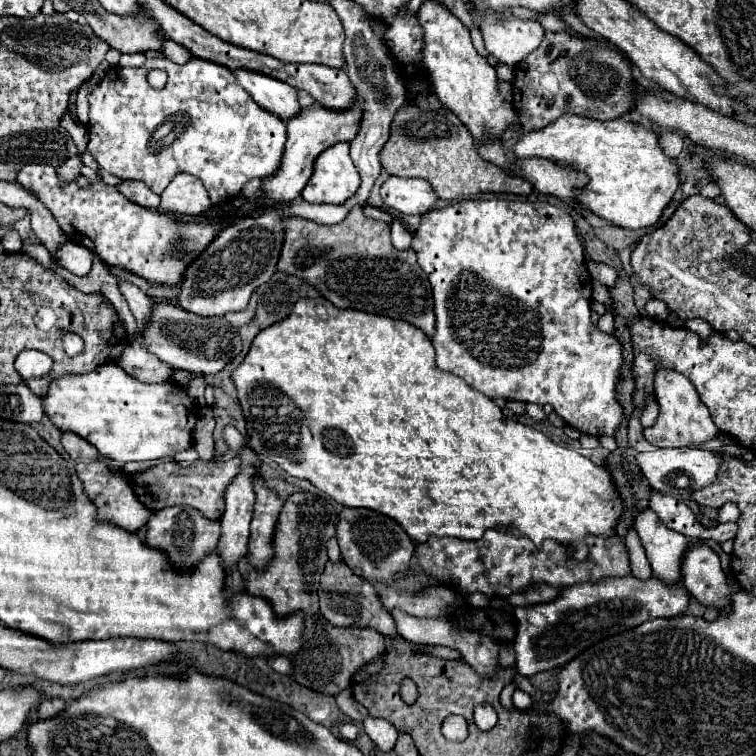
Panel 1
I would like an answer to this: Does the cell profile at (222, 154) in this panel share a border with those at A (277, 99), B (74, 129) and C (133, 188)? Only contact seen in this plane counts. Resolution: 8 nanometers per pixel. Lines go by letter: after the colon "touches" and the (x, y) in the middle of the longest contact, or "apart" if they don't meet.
A: touches (255, 101)
B: touches (88, 138)
C: touches (143, 183)

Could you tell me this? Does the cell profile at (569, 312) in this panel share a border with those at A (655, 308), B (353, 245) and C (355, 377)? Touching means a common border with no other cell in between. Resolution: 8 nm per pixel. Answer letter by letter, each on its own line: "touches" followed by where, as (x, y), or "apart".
A: apart
B: touches (430, 288)
C: touches (455, 374)

